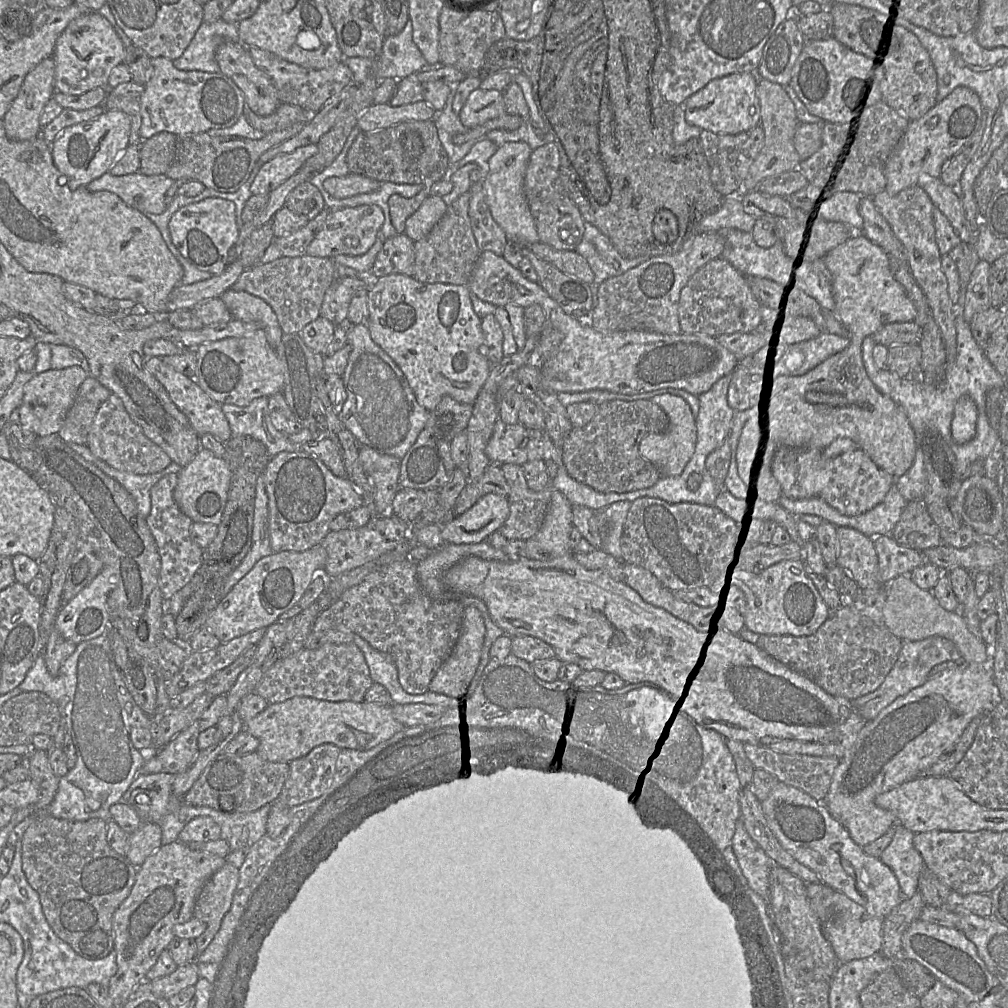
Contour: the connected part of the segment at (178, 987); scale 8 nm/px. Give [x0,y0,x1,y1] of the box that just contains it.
[150,961,199,999]

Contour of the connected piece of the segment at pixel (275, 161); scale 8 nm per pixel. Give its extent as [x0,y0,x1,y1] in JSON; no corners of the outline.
[251,144,318,194]

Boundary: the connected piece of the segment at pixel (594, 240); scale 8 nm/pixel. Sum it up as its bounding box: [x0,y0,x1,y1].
[575,221,649,284]

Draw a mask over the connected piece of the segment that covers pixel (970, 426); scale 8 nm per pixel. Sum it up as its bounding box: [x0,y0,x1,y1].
[951,395,978,444]

